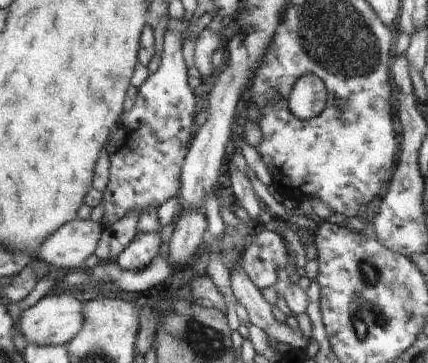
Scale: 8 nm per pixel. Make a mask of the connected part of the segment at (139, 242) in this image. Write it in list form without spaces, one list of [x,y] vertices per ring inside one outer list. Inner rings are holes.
[[[138,233],[115,261],[126,270],[145,267],[160,253],[164,237],[164,233]]]

